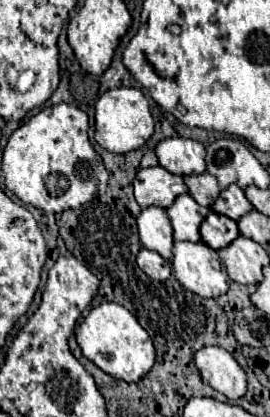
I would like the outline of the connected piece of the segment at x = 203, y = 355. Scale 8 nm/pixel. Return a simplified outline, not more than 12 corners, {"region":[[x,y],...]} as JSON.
{"region":[[222,347],[196,351],[202,381],[232,401],[246,373]]}

